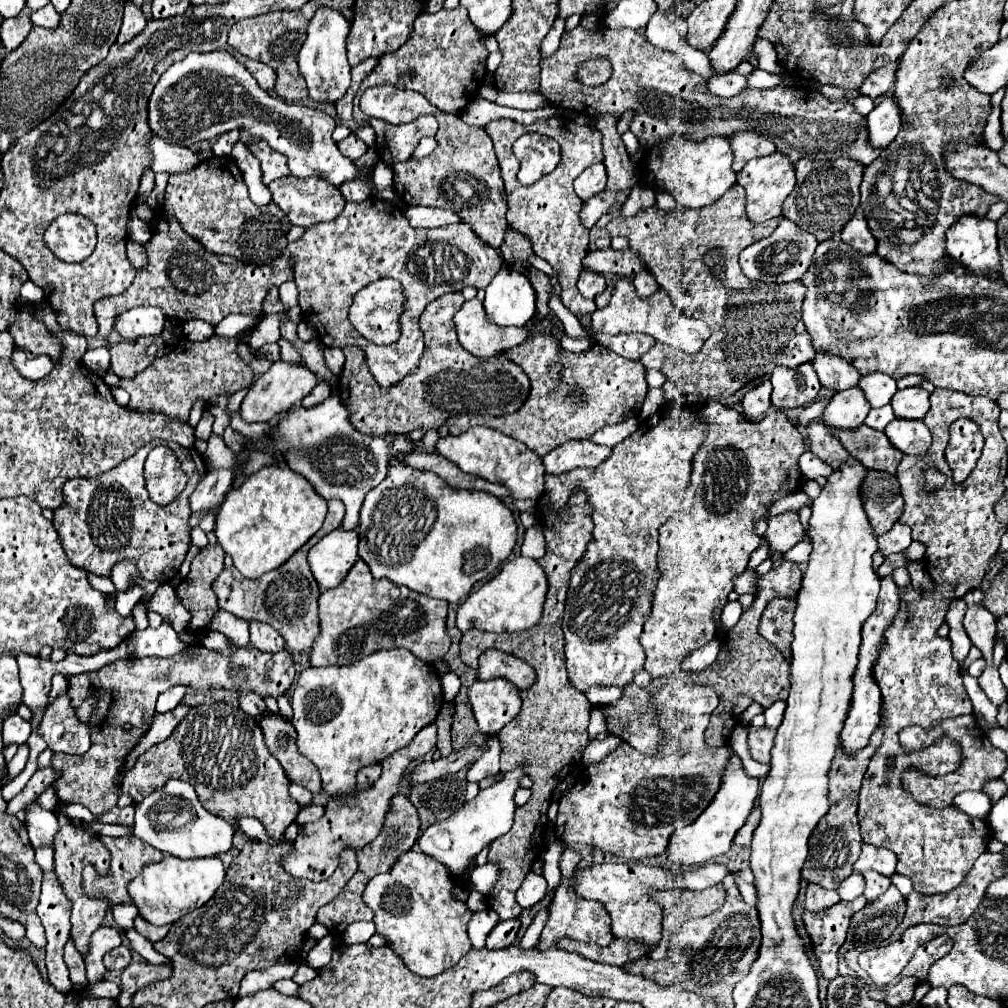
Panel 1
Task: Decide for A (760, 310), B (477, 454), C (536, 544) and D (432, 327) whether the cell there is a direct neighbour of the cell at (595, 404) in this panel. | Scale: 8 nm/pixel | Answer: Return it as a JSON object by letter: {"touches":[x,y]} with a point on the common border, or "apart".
{"A":{"touches":[642,364]},"B":{"touches":[503,433]},"C":"apart","D":{"touches":[505,414]}}

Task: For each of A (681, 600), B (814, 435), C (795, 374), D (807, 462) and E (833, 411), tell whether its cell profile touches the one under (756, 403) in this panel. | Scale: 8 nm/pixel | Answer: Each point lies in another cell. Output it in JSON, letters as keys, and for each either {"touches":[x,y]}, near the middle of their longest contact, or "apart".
{"A":{"touches":[754,418]},"B":"apart","C":{"touches":[771,391]},"D":"apart","E":"apart"}

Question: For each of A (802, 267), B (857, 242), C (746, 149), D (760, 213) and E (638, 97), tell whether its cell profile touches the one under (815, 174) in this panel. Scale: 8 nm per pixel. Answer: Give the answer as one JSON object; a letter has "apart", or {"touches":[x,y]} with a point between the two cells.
{"A":{"touches":[802,228]},"B":{"touches":[847,222]},"C":"apart","D":{"touches":[791,191]},"E":{"touches":[831,161]}}

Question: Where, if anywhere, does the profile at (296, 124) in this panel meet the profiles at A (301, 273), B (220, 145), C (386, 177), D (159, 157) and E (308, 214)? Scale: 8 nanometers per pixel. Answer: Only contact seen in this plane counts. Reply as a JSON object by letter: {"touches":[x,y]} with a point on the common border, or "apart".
{"A":{"touches":[383,199]},"B":{"touches":[228,131]},"C":{"touches":[375,183]},"D":{"touches":[172,143]},"E":{"touches":[315,176]}}

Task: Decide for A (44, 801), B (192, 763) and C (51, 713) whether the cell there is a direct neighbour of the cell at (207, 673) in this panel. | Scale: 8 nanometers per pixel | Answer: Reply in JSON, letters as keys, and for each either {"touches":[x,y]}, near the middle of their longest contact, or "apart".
{"A":{"touches":[55,793]},"B":{"touches":[120,784]},"C":{"touches":[82,753]}}

